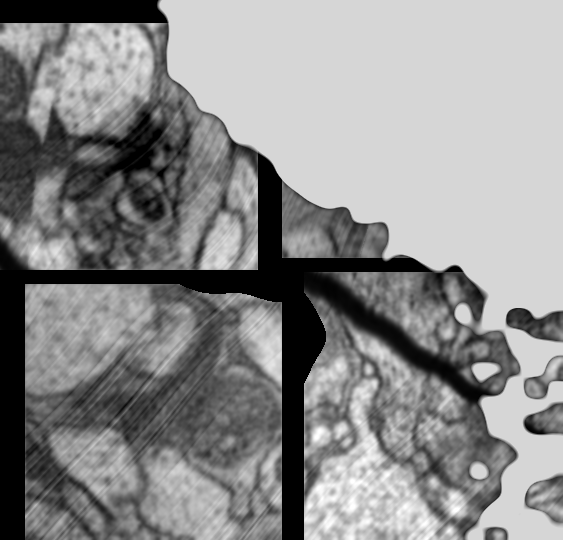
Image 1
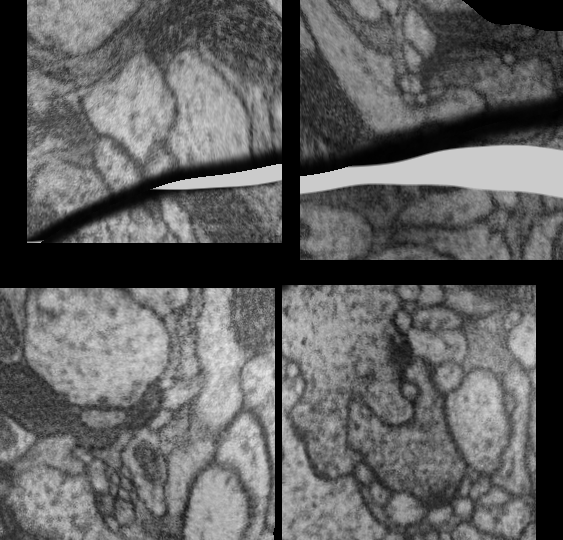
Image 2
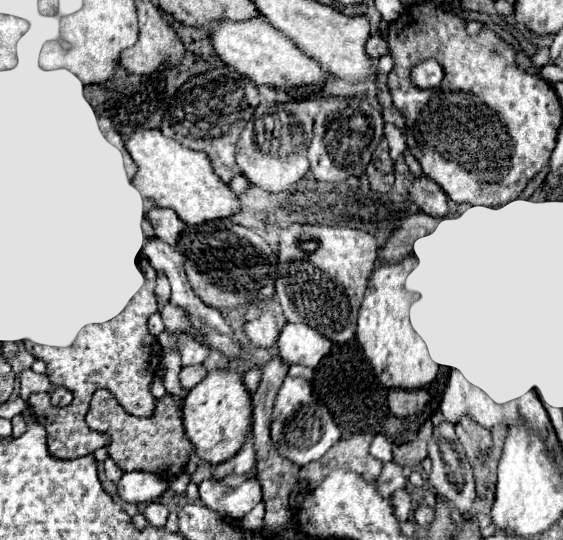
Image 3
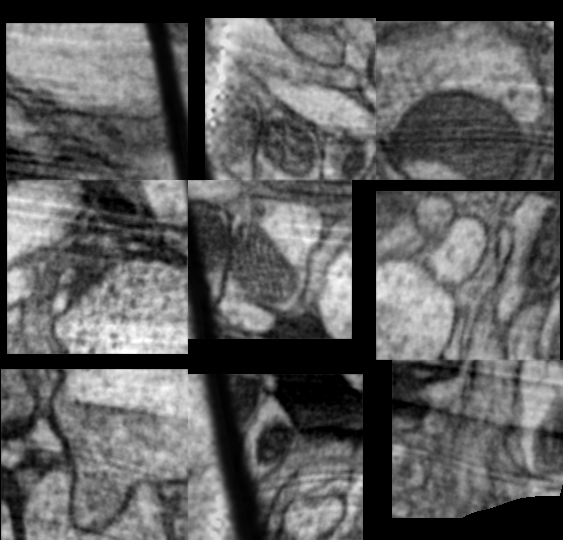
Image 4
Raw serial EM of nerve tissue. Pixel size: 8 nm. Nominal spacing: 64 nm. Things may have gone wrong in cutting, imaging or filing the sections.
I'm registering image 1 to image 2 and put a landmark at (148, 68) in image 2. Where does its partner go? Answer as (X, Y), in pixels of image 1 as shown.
(125, 447)

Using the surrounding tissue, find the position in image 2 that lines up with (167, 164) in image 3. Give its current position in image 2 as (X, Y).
(211, 105)

